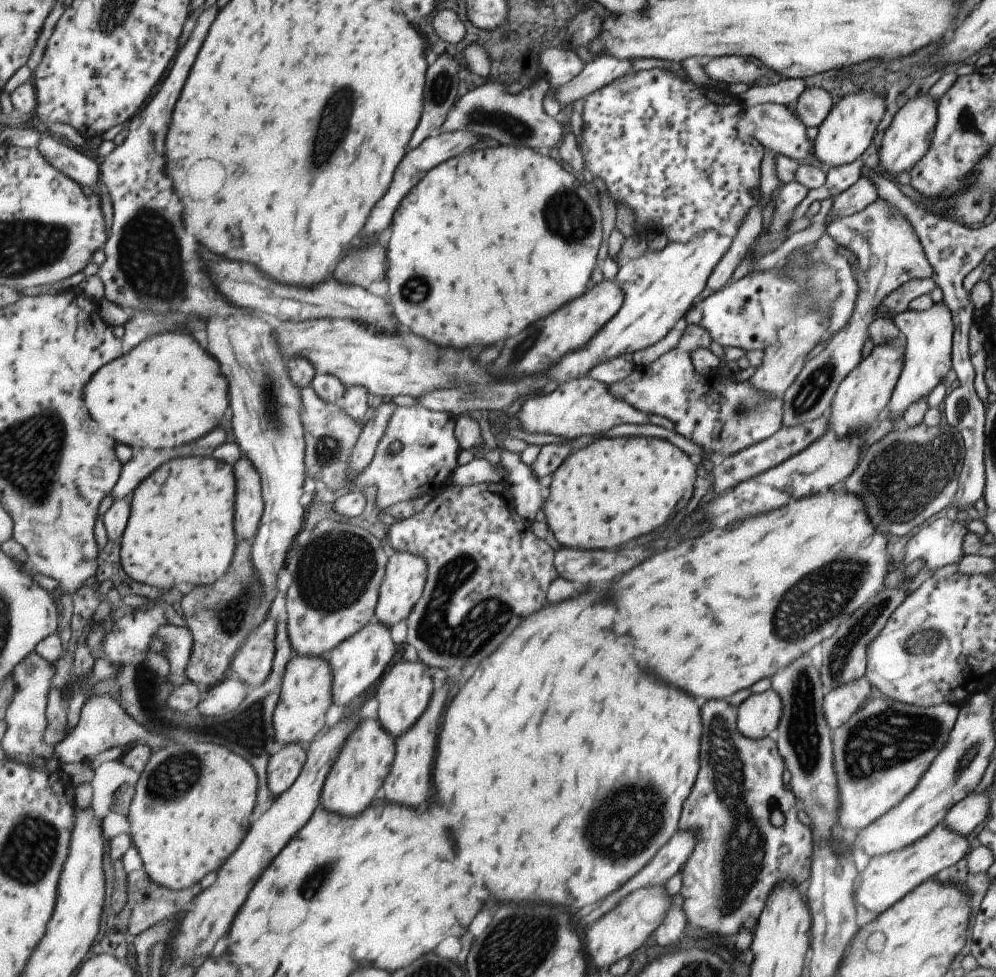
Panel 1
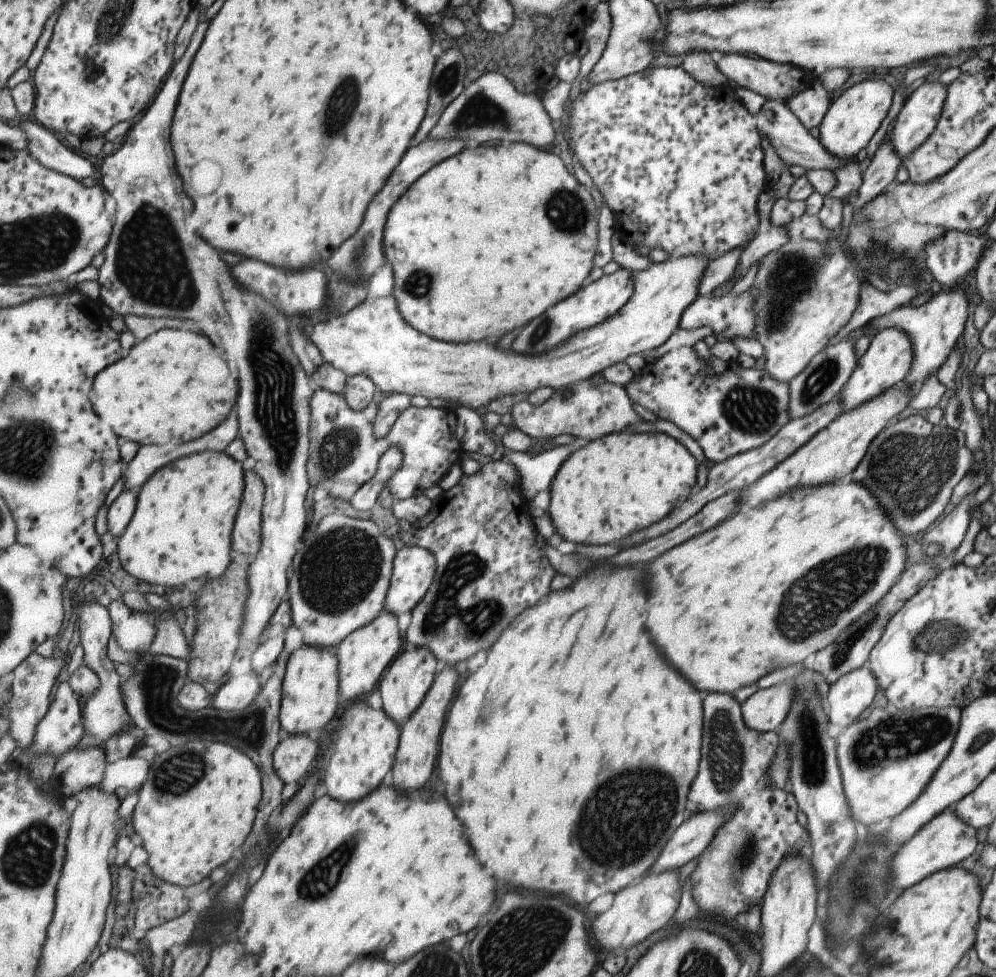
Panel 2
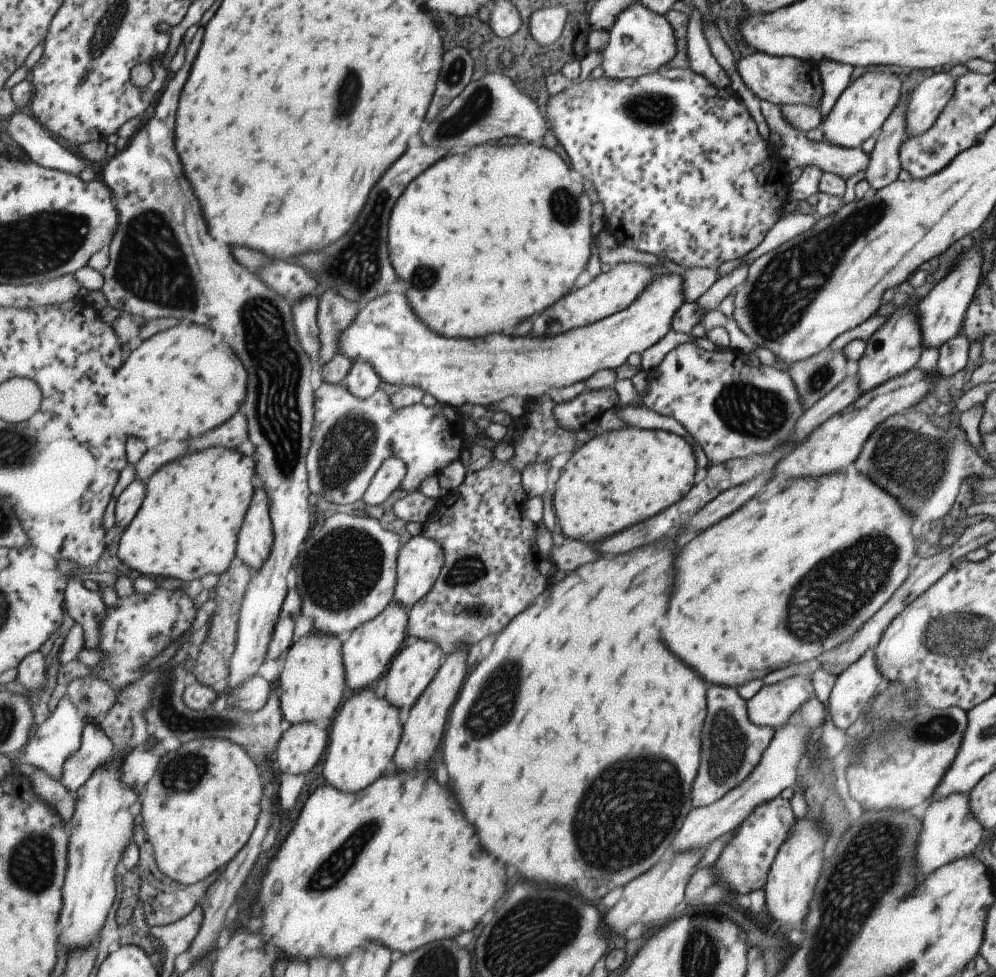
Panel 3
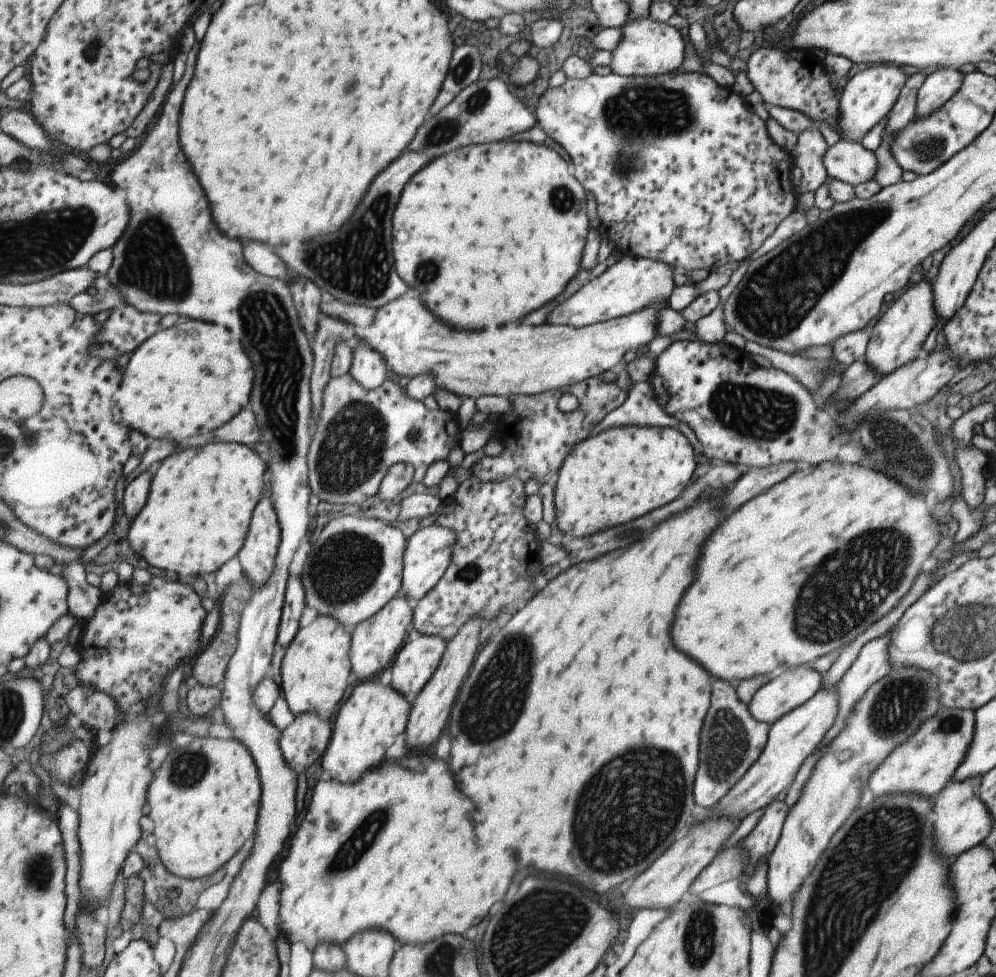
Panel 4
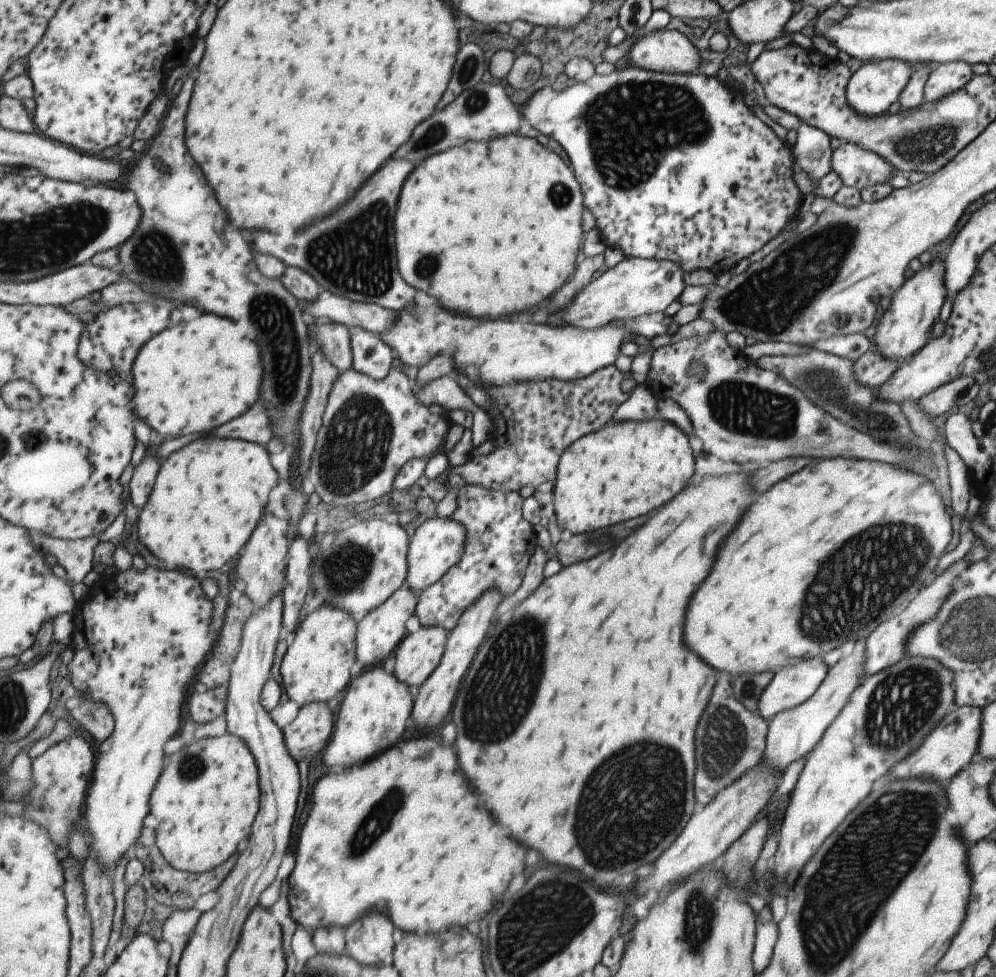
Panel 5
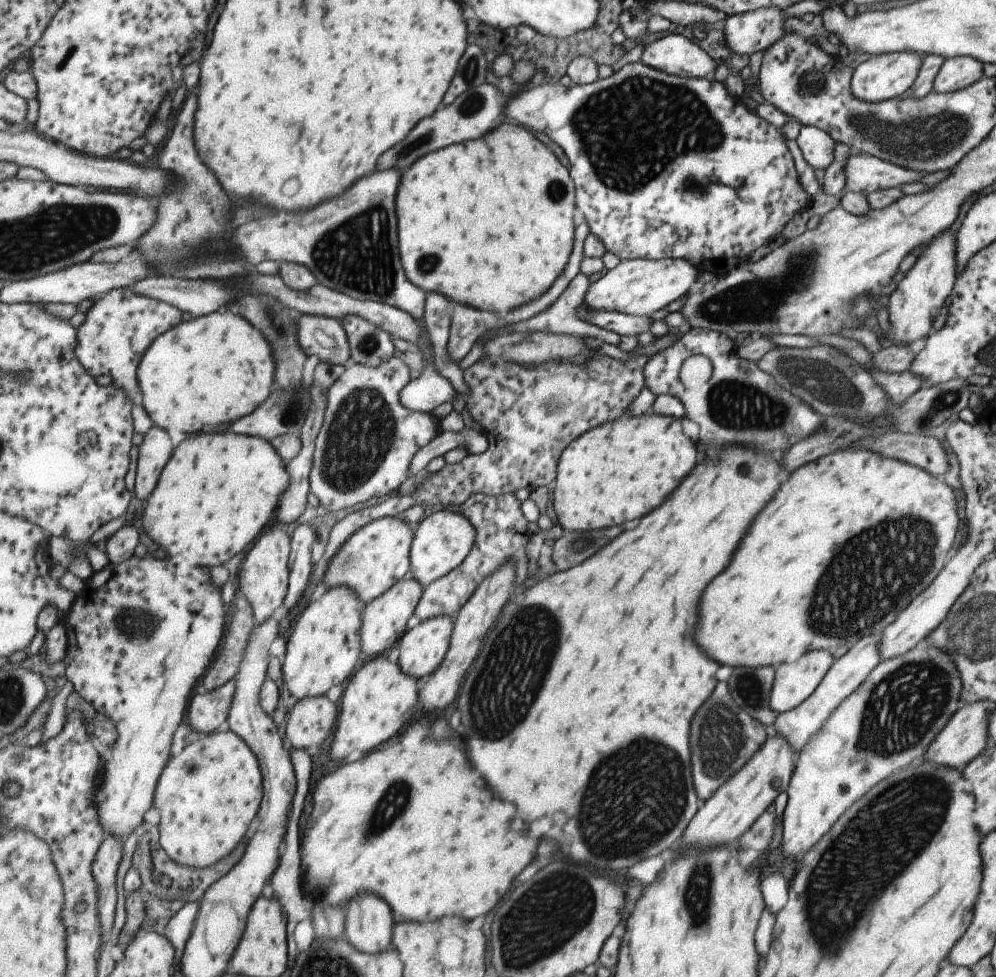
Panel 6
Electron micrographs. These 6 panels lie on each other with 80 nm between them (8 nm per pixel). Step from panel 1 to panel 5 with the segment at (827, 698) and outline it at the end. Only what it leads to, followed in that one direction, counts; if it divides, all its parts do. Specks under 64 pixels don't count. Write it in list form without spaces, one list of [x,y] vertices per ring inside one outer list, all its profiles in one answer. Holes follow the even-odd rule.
[[[964,557],[950,564],[942,572],[936,574],[931,581],[927,582],[923,588],[909,601],[909,604],[901,609],[895,616],[881,623],[877,628],[868,634],[864,645],[866,646],[866,663],[864,670],[864,678],[877,671],[883,670],[892,664],[895,664],[906,652],[905,645],[908,636],[912,631],[921,626],[923,623],[929,622],[937,614],[938,609],[944,603],[952,592],[953,581],[962,574],[962,572],[970,565]]]

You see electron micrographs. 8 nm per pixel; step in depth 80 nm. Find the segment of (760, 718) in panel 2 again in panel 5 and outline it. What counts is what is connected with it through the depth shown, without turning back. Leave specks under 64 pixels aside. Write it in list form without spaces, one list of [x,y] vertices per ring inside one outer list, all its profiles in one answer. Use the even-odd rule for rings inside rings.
[[[821,656],[777,669],[759,697],[757,714],[769,721],[778,712],[801,704],[815,692],[827,671]]]

